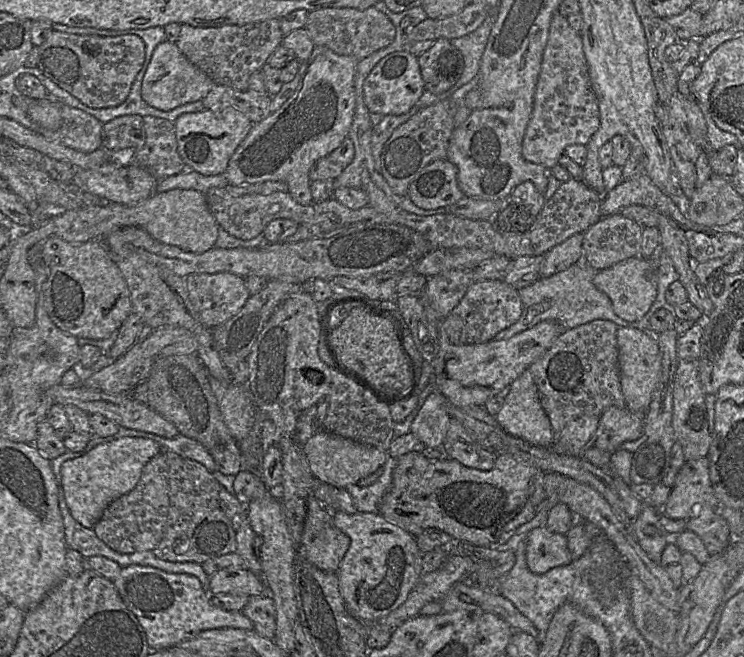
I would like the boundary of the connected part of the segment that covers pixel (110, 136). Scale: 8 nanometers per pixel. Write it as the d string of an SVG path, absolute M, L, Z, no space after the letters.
M123 115L105 123L102 129L103 145L109 152L131 151L145 143L143 116Z

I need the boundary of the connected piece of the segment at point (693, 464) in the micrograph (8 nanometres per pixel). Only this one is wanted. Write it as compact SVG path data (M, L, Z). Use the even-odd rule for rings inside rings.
M707 457L685 461L662 508L671 519L690 520L713 516L719 502L710 480Z

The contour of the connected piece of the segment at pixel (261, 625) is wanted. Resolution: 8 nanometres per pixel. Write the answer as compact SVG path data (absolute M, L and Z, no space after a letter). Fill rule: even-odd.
M265 595L252 596L241 611L253 623L260 636L272 639L276 628L276 611L272 598Z

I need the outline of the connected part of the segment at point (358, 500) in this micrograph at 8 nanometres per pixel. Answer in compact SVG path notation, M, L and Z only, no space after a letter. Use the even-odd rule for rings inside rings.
M387 456L383 473L373 484L366 487L351 484L344 488L351 495L358 513L378 513L379 504L391 485L396 465L397 459Z

